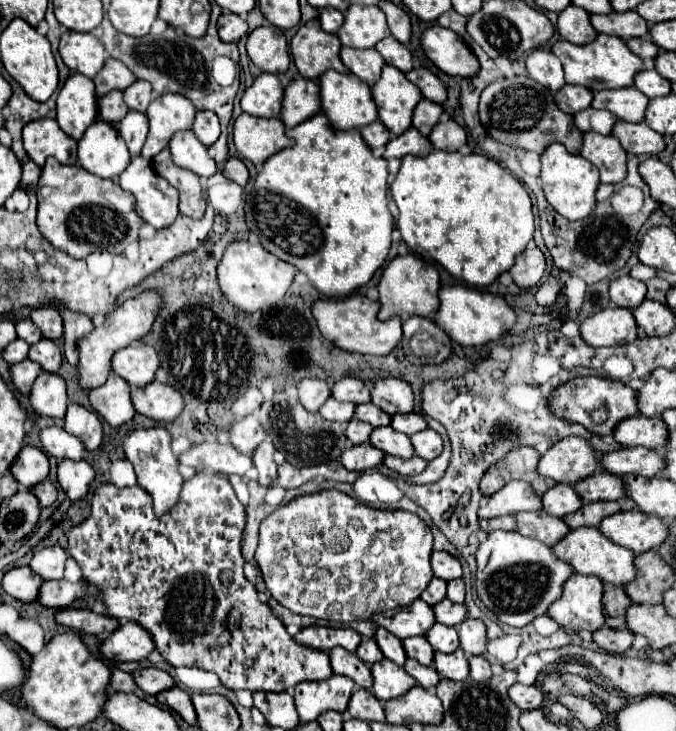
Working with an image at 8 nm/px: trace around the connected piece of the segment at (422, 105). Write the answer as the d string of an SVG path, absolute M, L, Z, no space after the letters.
M421 100L413 112L413 126L423 134L429 136L429 132L433 130L433 126L439 122L443 114L443 108L439 104L433 104L431 100Z

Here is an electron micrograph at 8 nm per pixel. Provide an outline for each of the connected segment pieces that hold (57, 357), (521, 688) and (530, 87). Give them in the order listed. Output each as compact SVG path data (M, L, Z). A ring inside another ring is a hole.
M41 338L37 344L31 346L29 358L33 362L39 362L43 366L43 370L47 370L47 372L59 372L61 362L63 362L61 348L53 340L45 340L45 338Z
M513 684L509 688L509 698L521 708L521 706L543 706L543 692L537 686L525 686L525 684Z
M527 76L505 78L489 84L481 94L479 116L489 136L507 146L519 146L525 150L543 152L549 144L561 142L571 154L579 154L581 150L583 134L575 128L573 116L561 112L549 90Z

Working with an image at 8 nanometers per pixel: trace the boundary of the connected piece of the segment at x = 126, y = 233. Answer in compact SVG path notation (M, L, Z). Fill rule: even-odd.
M49 158L43 166L39 188L39 232L61 252L83 260L93 252L123 254L125 246L139 240L143 220L135 212L135 198L117 182L85 172L81 166L65 166Z

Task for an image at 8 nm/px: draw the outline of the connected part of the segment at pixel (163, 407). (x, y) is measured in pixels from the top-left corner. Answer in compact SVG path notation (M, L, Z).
M151 382L135 388L131 396L135 410L155 422L173 422L185 408L185 400L181 400L181 394L169 384Z

